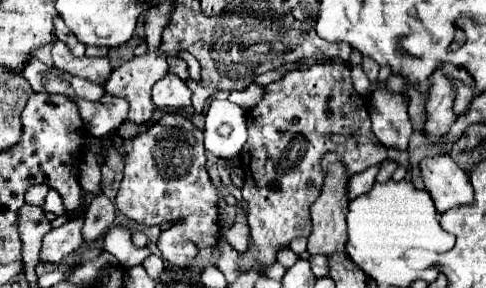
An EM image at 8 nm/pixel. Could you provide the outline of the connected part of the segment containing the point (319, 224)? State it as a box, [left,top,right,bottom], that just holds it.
[307,153,349,255]

